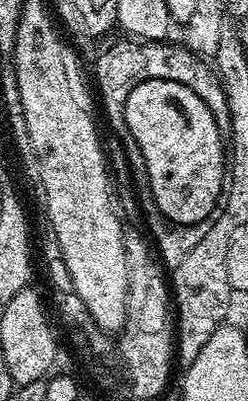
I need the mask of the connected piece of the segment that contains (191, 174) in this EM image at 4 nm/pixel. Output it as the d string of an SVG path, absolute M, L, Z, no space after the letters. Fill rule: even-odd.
M145 81L137 84L125 101L125 125L129 125L129 133L145 157L160 213L175 225L210 220L225 191L225 139L213 113L209 113L209 105L183 83Z

